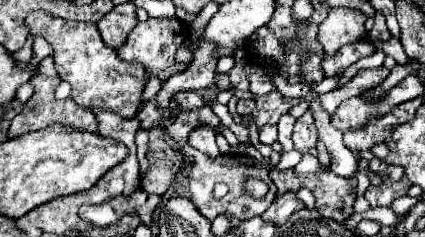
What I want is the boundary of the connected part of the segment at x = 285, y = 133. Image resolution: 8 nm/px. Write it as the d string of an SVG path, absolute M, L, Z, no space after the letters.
M286 114L283 115L277 123L278 142L282 145L284 152L288 152L294 148L291 139L293 128L294 125L287 125Z

